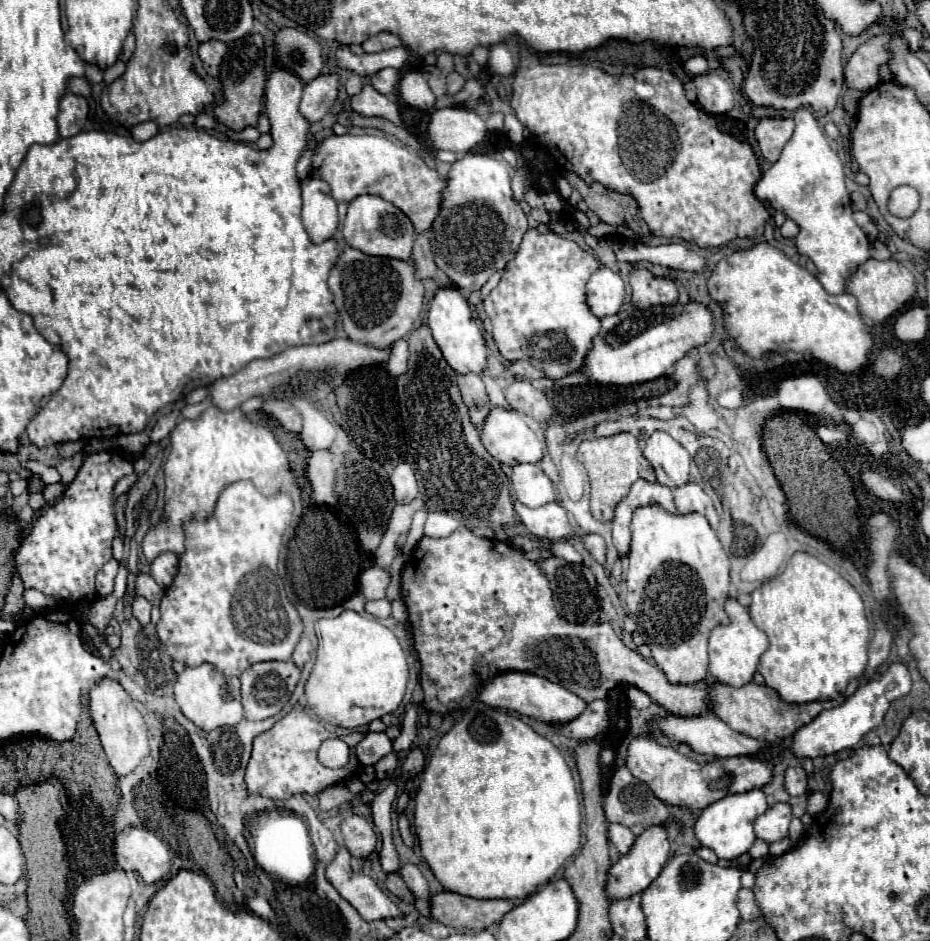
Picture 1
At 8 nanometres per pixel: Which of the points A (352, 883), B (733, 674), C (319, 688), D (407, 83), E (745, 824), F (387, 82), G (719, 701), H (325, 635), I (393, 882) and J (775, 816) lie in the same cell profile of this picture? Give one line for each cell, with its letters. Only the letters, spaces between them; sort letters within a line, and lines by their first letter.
A
B
C H
D
E
F
G
I
J

